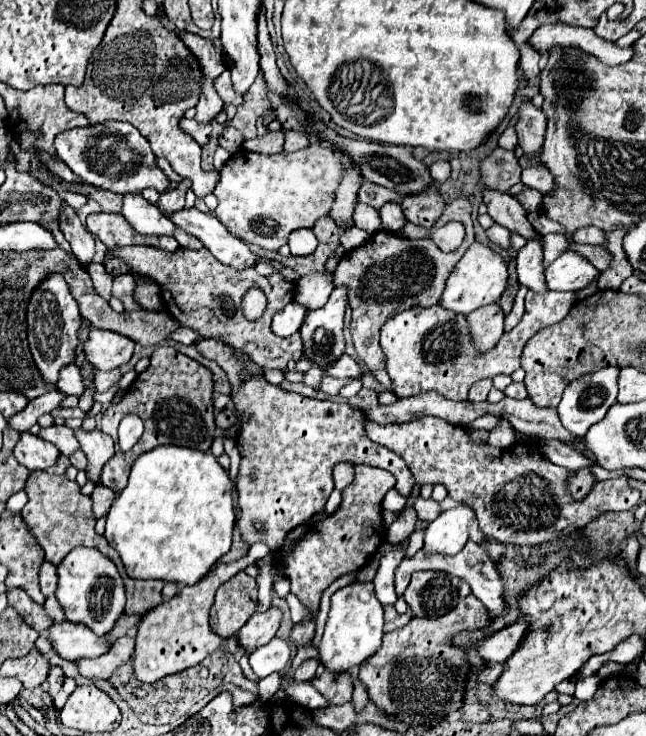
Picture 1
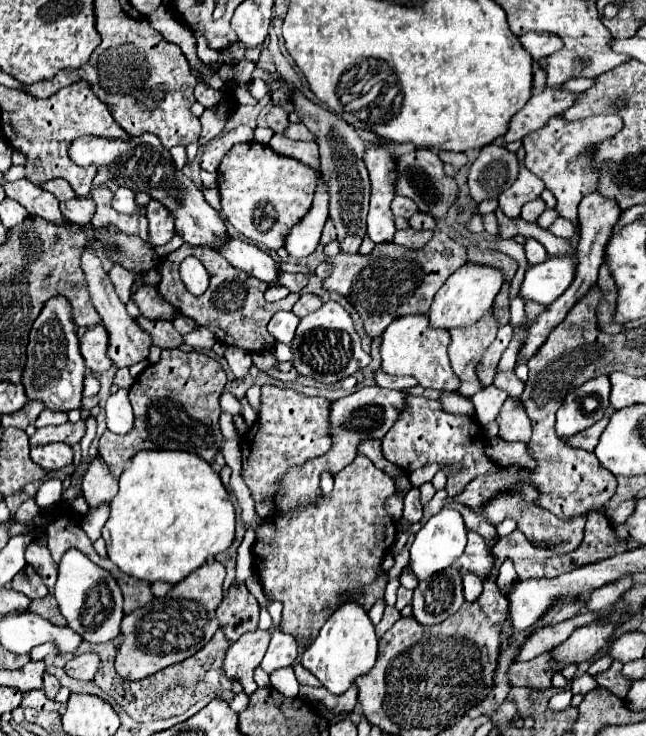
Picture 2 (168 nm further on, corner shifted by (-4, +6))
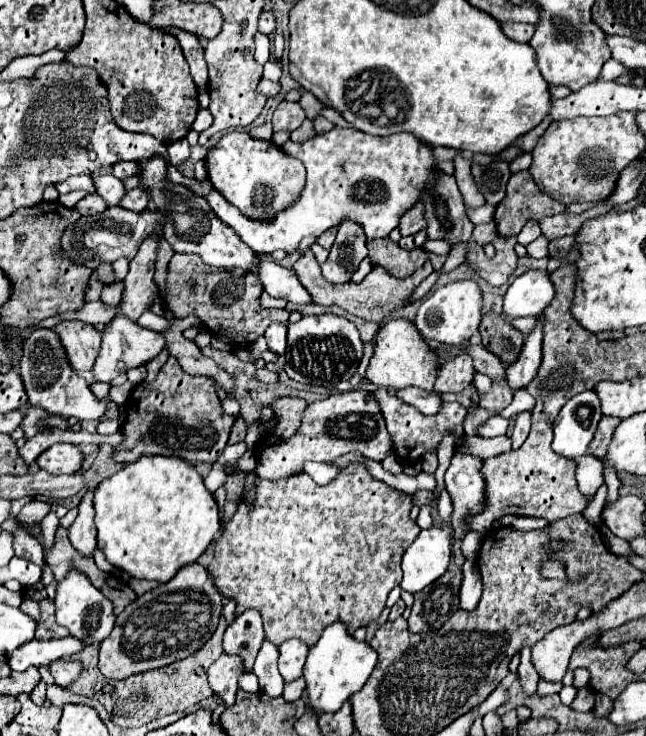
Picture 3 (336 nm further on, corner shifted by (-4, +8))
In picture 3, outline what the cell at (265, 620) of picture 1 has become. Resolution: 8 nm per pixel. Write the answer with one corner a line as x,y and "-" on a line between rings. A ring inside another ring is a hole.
225,653
207,669
209,687
213,695
217,695
225,703
225,707
229,707
235,701
237,679
241,673
243,673
243,661
239,663
239,657
231,657

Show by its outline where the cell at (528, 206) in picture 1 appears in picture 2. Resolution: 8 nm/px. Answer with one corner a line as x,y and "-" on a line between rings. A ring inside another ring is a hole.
537,197
537,199
533,199
533,201
529,201
529,203
523,205
521,215
523,215
523,219
527,219
527,221
537,221
537,217
539,217
543,211
545,211
545,201
543,201
541,197

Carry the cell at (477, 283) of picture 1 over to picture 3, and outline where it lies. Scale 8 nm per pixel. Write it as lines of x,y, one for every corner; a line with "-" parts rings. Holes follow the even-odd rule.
455,281
433,291
417,311
415,327
425,337
425,341
437,341
443,345
463,345
471,339
481,323
481,289
475,281

